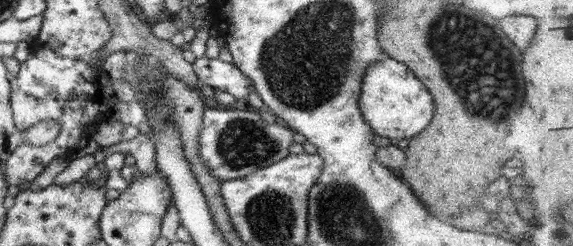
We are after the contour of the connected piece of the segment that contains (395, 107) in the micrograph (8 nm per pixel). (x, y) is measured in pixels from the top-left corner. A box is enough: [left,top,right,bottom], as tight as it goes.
[358,55,436,141]

